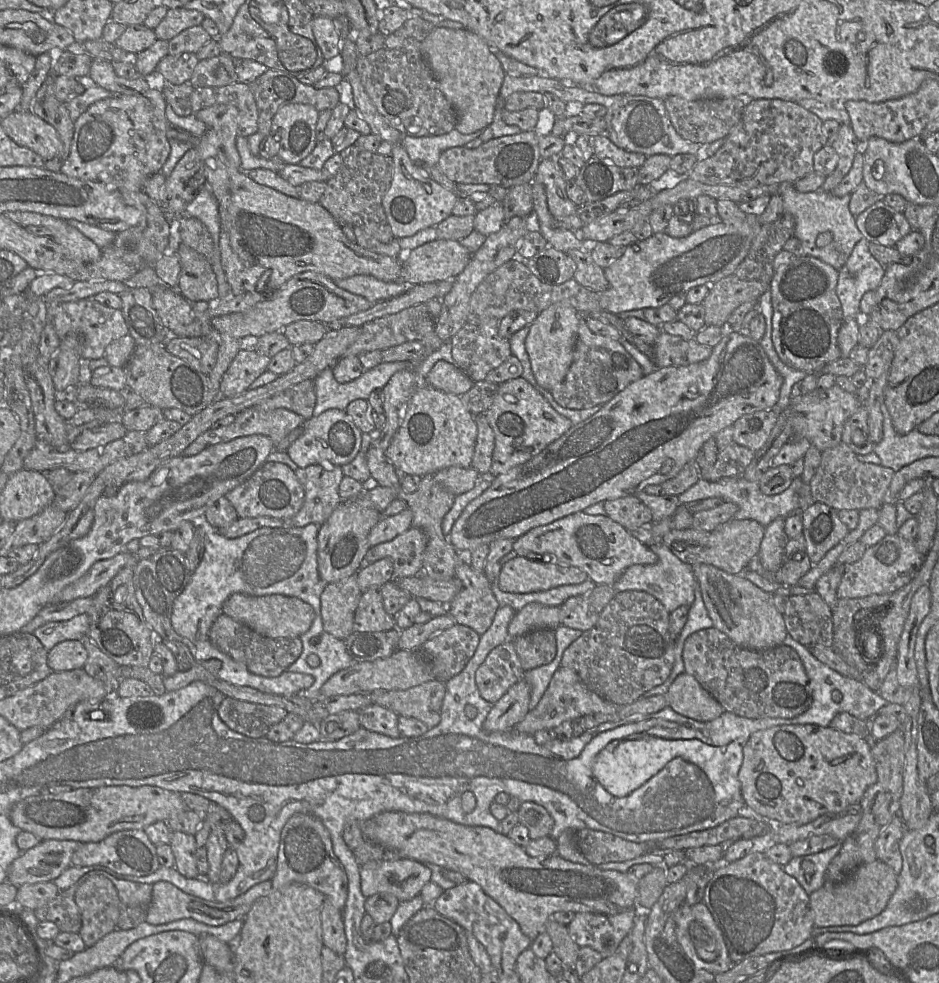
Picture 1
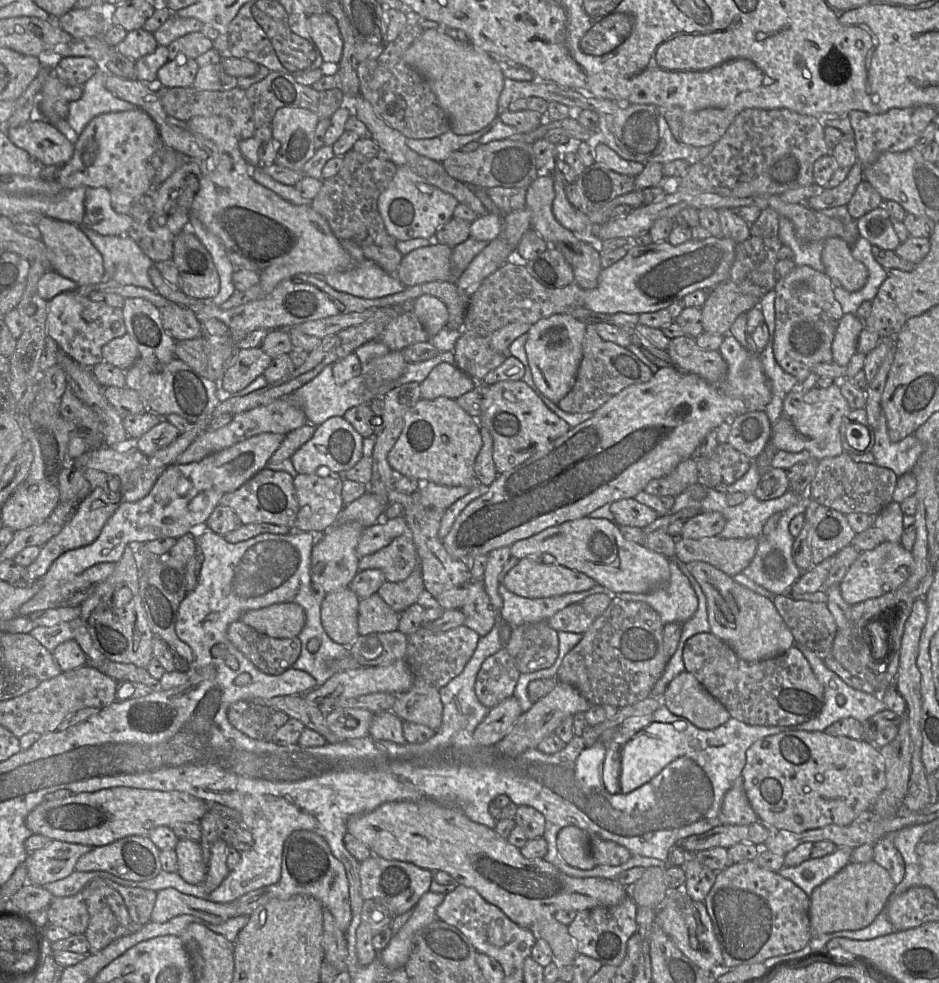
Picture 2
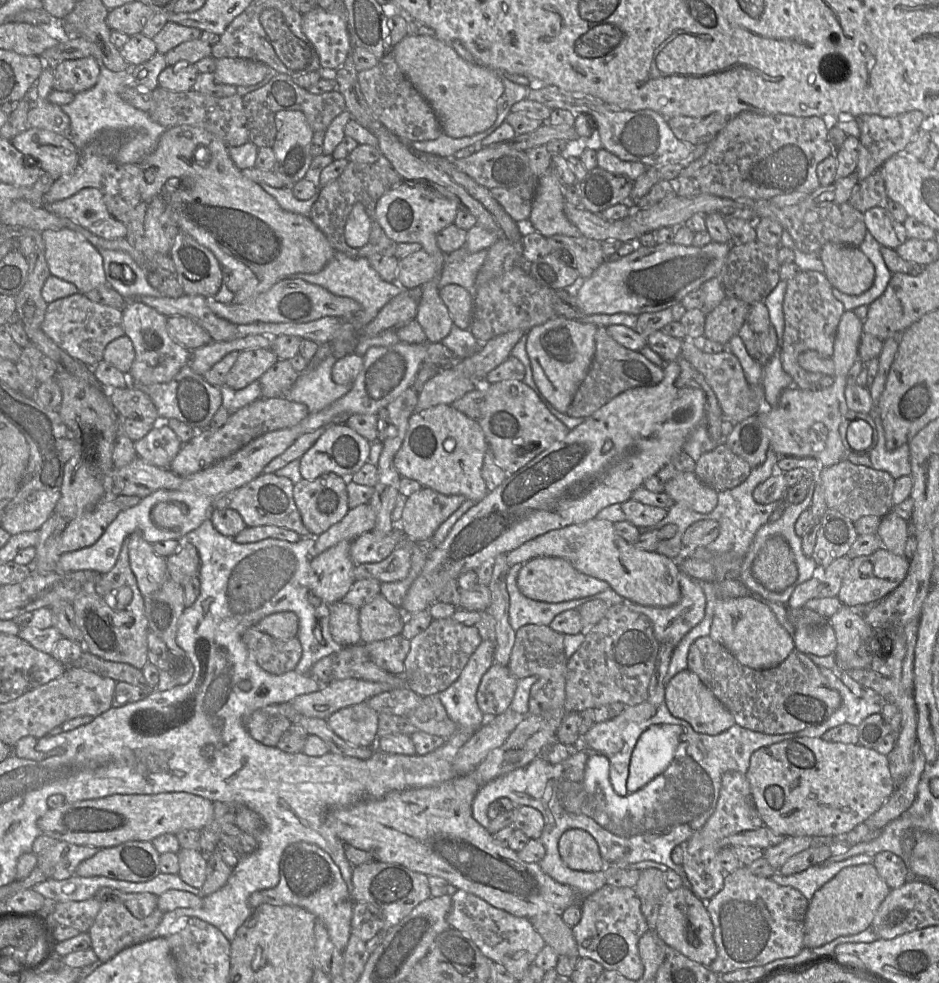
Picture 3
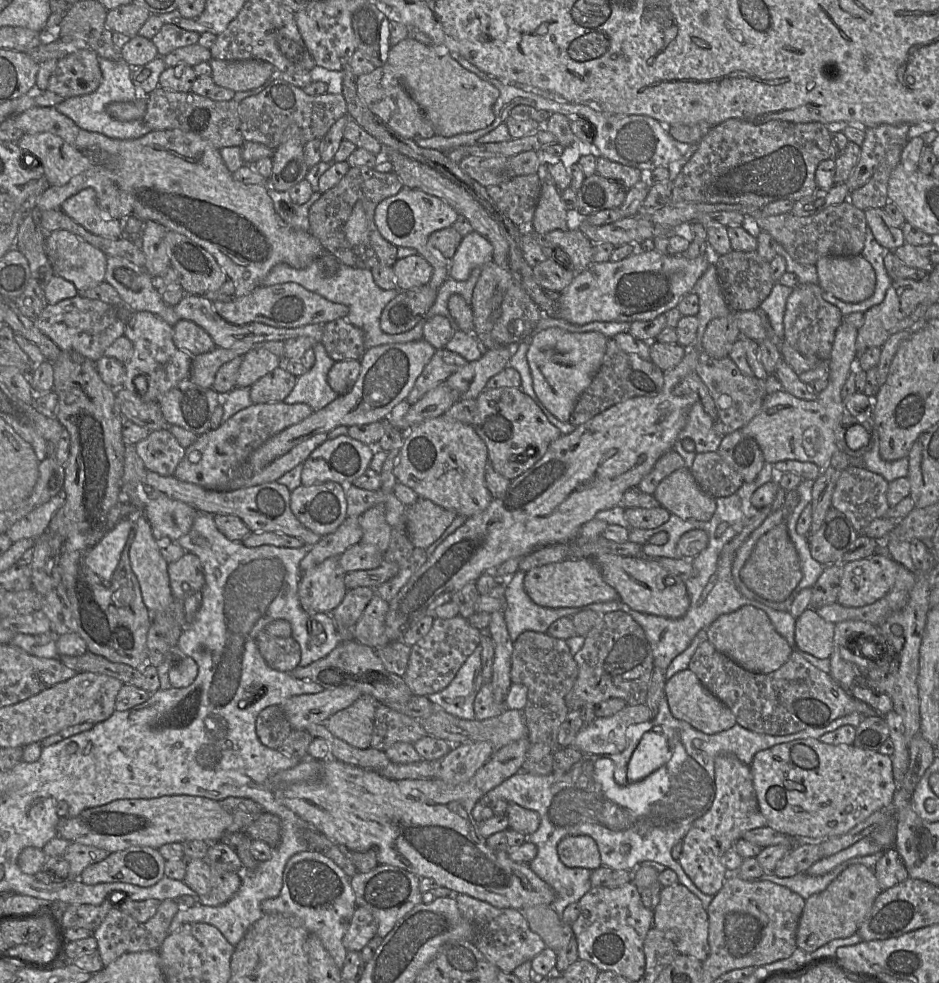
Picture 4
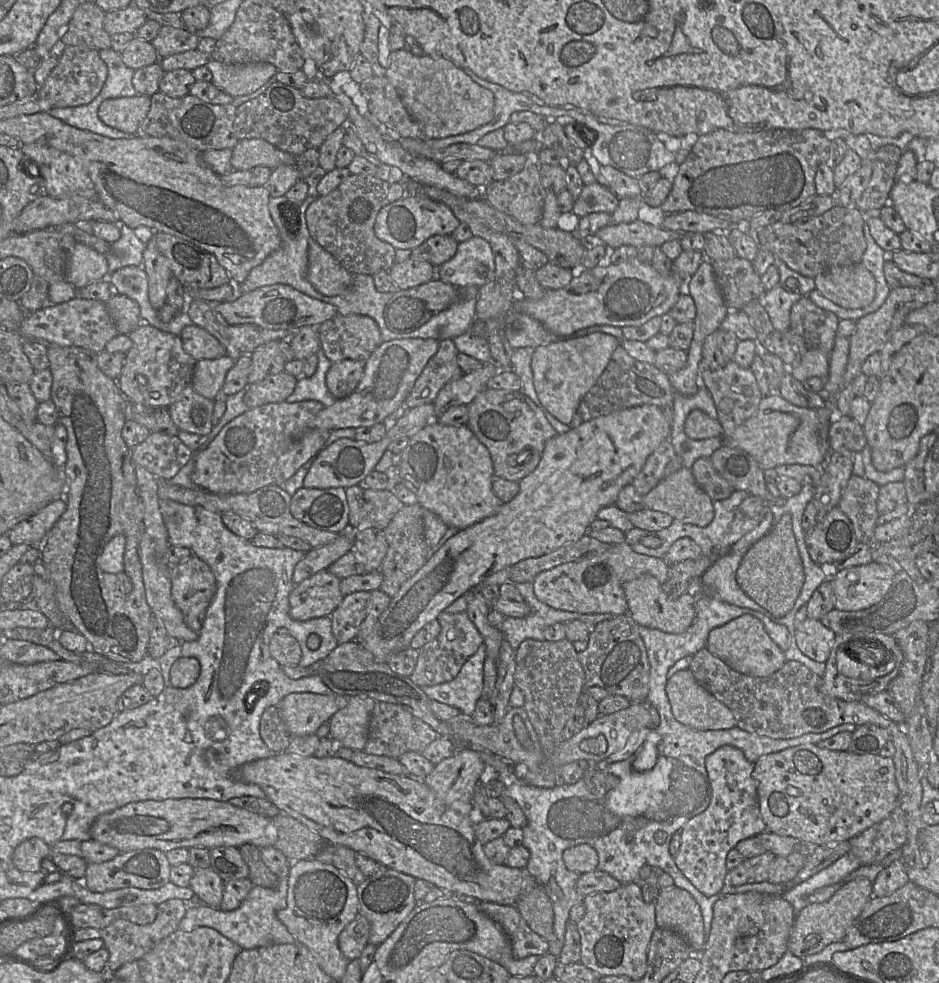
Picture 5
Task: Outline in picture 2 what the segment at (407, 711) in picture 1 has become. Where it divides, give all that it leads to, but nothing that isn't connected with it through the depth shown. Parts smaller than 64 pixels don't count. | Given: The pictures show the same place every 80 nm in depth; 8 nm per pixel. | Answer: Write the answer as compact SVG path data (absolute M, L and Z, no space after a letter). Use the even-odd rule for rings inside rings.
M416 683L410 690L398 694L391 711L403 722L412 722L438 730L442 724L443 704L439 689Z

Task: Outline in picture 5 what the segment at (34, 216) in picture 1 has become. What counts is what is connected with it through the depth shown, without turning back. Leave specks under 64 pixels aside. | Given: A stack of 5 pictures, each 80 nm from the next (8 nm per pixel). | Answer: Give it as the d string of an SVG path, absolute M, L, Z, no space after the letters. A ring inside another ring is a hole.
M76 242L69 252L66 280L75 288L85 287L106 279L108 262L106 255L89 246Z

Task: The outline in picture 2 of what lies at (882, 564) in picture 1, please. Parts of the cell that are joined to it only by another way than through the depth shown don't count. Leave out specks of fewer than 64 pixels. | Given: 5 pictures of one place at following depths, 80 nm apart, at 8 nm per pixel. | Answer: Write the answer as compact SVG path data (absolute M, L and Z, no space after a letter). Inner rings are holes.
M889 541L860 553L839 585L843 600L852 606L896 590L909 578L913 570L913 562L911 551L904 549L900 543Z

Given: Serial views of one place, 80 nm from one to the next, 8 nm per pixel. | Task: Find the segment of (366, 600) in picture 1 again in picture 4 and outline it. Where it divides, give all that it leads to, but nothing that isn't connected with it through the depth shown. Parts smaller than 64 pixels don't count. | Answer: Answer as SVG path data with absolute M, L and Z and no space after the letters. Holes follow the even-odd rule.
M375 593L354 628L354 640L377 649L389 643L385 633L385 618L389 603Z

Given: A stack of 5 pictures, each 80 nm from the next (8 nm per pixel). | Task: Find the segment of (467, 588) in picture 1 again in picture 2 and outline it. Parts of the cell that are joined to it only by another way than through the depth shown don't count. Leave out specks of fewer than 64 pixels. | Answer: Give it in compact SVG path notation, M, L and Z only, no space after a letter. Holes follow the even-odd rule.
M470 580L468 596L460 610L465 615L464 625L480 637L487 635L499 622L483 581Z

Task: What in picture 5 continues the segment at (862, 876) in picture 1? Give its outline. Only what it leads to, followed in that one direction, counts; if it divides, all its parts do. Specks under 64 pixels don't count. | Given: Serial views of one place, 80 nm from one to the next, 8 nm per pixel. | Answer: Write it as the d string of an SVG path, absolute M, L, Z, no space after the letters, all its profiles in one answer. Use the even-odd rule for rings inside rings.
M857 878L845 882L827 902L809 903L796 916L788 940L788 951L803 959L819 953L831 943L841 942L872 897L873 882L867 878Z

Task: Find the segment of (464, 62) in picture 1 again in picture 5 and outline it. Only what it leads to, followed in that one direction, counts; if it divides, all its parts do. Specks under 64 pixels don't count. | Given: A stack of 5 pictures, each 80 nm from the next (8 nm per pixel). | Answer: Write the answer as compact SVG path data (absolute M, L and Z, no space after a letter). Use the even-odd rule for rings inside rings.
M407 48L391 51L385 76L397 90L411 118L421 126L426 139L442 139L464 134L486 125L494 118L493 93L477 84L448 59L428 55L416 56Z

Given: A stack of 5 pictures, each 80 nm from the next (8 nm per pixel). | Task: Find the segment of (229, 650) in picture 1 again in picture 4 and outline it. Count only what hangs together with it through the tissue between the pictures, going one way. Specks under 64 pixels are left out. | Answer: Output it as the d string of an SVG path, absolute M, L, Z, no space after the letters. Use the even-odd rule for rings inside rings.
M261 631L256 637L256 643L262 657L272 669L291 672L299 666L301 649L292 636L283 638Z

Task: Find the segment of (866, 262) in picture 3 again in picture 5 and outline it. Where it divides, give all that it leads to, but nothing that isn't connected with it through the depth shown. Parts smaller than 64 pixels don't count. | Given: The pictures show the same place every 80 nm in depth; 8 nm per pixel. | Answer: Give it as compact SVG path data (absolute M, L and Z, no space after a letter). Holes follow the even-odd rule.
M862 263L831 268L814 280L824 297L846 309L868 306L875 298L875 278Z

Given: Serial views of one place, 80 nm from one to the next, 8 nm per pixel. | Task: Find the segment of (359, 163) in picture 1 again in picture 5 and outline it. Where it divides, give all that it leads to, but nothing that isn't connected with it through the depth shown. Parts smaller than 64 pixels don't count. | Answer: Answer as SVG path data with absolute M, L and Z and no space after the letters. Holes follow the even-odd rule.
M397 172L393 181L383 181L375 175L350 174L336 189L318 196L307 208L306 222L310 237L352 274L373 276L382 270L389 271L396 263L396 249L376 237L374 224L384 206L405 195L406 187L398 179Z

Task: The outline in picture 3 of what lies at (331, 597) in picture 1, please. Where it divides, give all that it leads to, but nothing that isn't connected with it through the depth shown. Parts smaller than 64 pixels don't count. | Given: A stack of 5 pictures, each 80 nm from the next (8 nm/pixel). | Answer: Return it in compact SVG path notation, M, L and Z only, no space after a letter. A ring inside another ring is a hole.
M343 601L329 605L329 630L343 647L361 643L359 609Z

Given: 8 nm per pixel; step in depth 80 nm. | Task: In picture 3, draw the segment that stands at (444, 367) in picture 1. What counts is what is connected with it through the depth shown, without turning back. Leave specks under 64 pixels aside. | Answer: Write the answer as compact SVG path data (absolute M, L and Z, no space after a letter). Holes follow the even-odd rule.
M440 368L419 393L415 411L426 410L439 404L451 405L477 387L479 386L459 375L453 368Z

